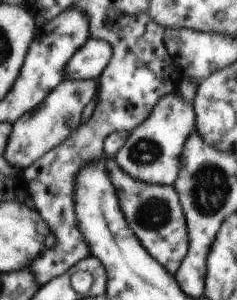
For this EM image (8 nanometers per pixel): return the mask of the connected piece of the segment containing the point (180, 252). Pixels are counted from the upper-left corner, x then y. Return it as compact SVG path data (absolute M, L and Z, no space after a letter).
M113 158L106 159L110 182L116 188L118 201L126 222L144 249L168 274L176 276L184 258L188 255L189 237L186 220L174 185L158 186L130 178L118 168Z

